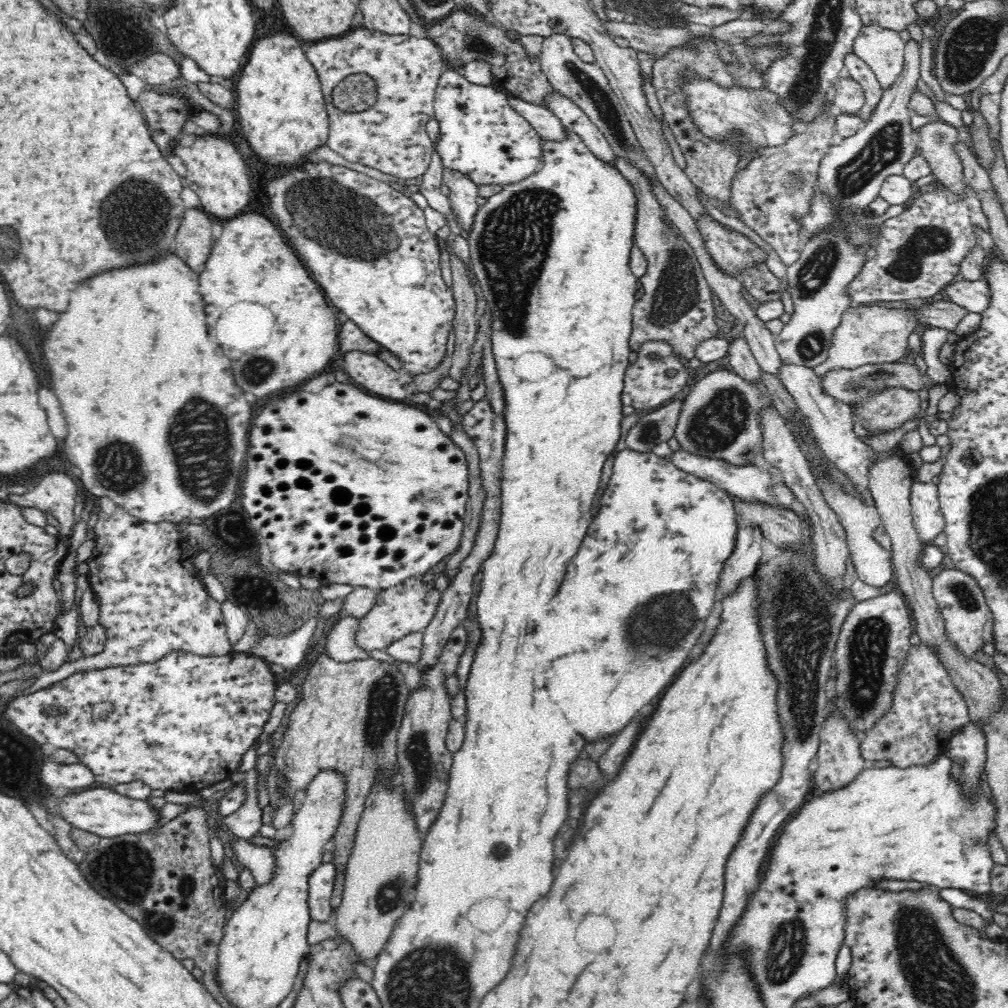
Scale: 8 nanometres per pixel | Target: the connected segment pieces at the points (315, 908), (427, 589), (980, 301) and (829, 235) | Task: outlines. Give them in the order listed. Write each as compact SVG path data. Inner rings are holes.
M331 861L320 862L308 876L308 910L312 921L333 924L334 910L331 896L335 884L336 867Z
M406 579L395 587L380 590L368 614L358 619L356 645L370 653L372 650L388 648L412 632L422 632L430 624L440 600L441 595L434 589L433 582L423 579Z
M987 276L975 281L957 279L945 289L952 302L969 312L980 312L982 314L991 301L992 293Z
M830 230L802 245L798 260L786 268L786 278L788 278L791 299L794 302L794 314L791 315L790 321L784 325L780 333L774 335L774 344L782 364L814 368L828 358L830 344L832 344L832 332L840 324L844 310L852 305L850 295L847 293L848 284L854 280L854 276L862 270L862 266L867 261L864 259L864 252L866 249L852 249L848 241L844 239L841 230Z

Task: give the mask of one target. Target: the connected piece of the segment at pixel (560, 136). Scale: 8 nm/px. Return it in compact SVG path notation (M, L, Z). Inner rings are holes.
M510 97L510 106L517 110L538 134L549 141L562 142L567 139L568 130L561 123L561 120L548 108L542 105L530 104L524 100Z

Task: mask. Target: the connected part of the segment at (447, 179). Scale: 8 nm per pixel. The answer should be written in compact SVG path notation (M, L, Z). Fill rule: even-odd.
M450 168L443 170L442 182L450 189L447 198L456 224L461 230L472 232L474 217L480 208L476 202L479 186L470 181L466 175Z

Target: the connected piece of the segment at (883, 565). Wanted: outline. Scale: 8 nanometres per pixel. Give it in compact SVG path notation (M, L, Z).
M824 454L817 456L816 459L812 459L812 456L806 456L806 458L811 466L812 474L814 474L814 481L820 487L826 504L838 515L838 521L844 527L849 556L854 564L858 578L868 584L868 586L873 586L878 589L883 588L889 582L893 582L891 554L876 541L873 535L874 530L881 525L881 518L877 508L863 503L860 498L850 495L847 490L843 489L843 484L839 480L833 480L827 474L826 468L828 468L830 462L828 462Z

